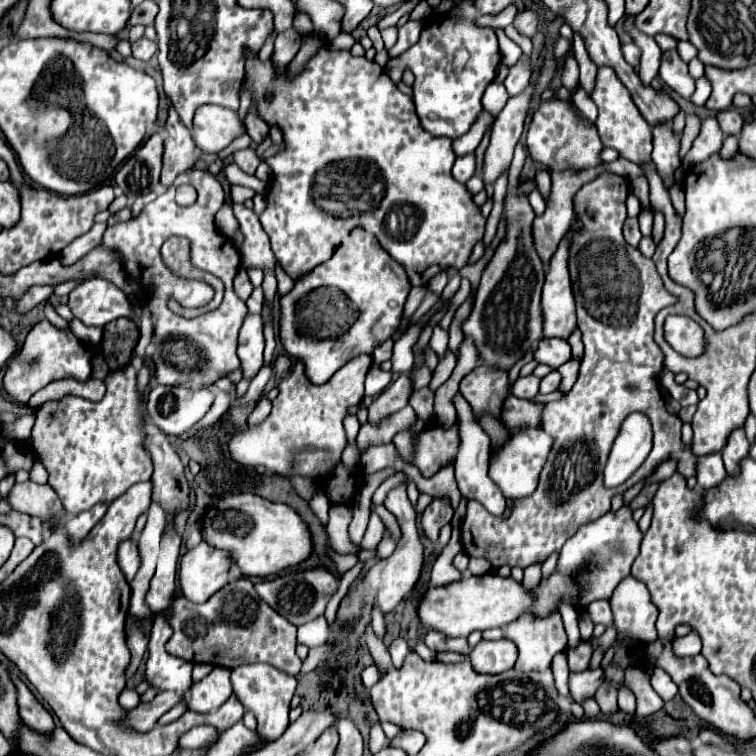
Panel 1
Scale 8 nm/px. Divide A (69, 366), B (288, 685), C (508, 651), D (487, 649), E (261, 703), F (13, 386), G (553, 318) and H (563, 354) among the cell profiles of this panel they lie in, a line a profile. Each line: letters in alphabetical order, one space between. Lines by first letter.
A F
B E
C D
G
H

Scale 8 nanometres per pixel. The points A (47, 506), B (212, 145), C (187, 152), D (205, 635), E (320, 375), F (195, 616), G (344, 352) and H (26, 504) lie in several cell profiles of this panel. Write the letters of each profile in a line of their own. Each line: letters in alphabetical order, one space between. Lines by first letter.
A H
B
C
D F
E G

